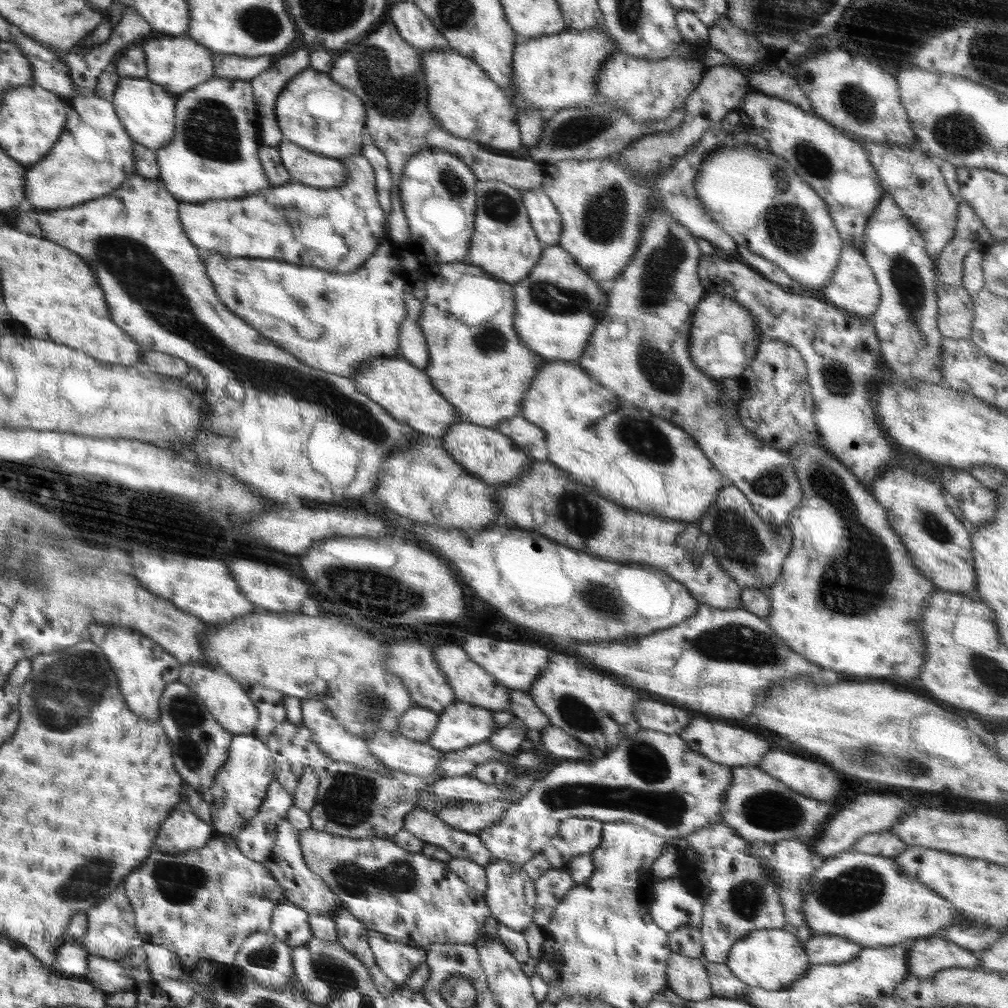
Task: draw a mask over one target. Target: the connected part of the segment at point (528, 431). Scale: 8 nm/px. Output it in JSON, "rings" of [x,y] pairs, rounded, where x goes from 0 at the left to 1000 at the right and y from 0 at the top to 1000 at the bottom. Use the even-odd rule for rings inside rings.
{"rings":[[[510,413],[496,419],[490,427],[508,435],[516,445],[521,446],[532,456],[546,459],[544,447],[542,447],[542,427],[540,425],[527,421],[518,413]]]}

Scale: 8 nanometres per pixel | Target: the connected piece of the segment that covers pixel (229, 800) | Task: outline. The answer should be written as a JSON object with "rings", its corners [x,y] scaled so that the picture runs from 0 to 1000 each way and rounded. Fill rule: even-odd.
{"rings":[[[252,728],[231,729],[226,754],[217,765],[212,779],[200,787],[211,809],[209,817],[215,827],[236,828],[256,808],[272,773],[272,755],[263,735]]]}

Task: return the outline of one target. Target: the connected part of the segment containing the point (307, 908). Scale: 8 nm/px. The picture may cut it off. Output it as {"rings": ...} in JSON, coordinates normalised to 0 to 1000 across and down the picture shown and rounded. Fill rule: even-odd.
{"rings":[[[282,813],[276,819],[276,830],[272,840],[269,842],[269,848],[265,850],[261,857],[280,880],[280,886],[284,890],[284,895],[300,901],[307,908],[316,908],[329,912],[340,898],[333,887],[321,877],[321,873],[317,871],[317,868],[312,867],[304,859],[296,838],[296,829],[297,824],[288,815]]]}

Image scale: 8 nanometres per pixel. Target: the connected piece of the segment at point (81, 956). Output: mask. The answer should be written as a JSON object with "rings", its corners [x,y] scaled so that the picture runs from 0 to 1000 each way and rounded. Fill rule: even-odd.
{"rings":[[[66,930],[58,938],[57,954],[58,961],[64,968],[82,972],[85,964],[88,964],[88,946],[80,935],[72,935]]]}

